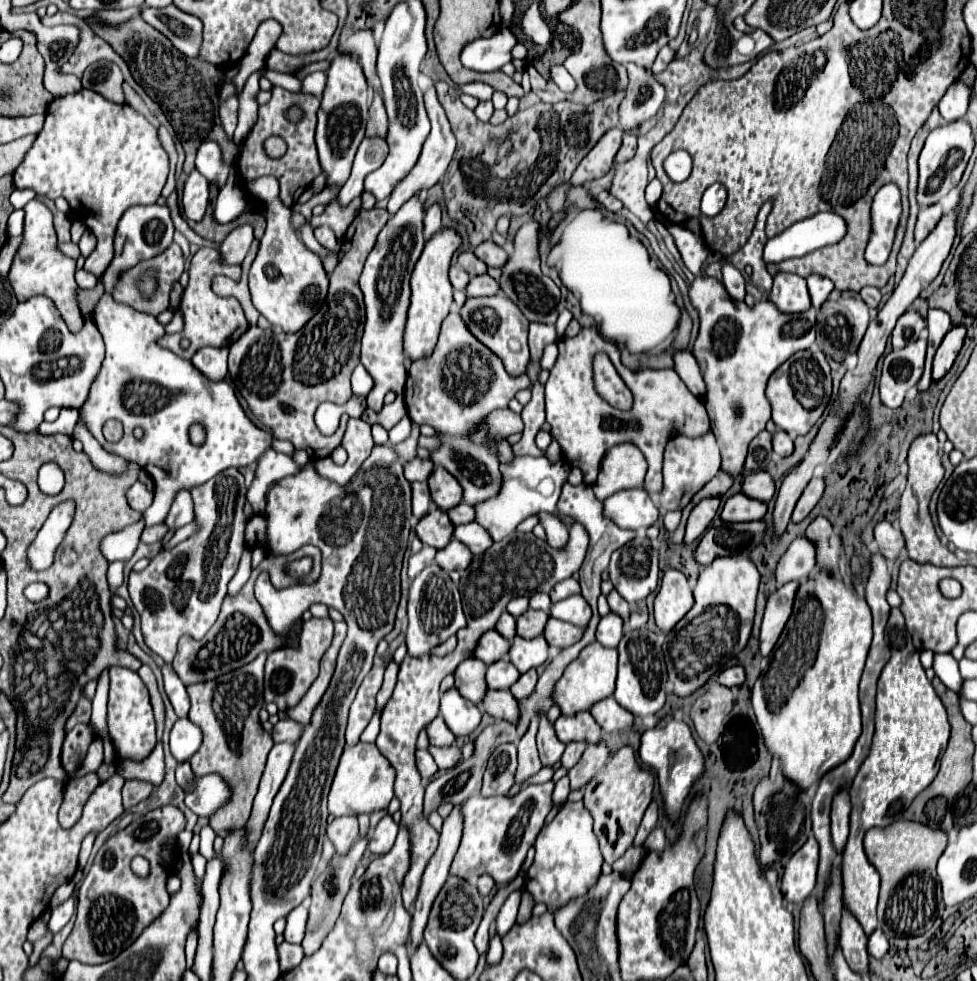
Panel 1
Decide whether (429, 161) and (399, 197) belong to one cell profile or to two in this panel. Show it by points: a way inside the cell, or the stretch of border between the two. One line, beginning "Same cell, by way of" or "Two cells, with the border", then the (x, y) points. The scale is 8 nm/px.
Same cell, by way of (418, 180)

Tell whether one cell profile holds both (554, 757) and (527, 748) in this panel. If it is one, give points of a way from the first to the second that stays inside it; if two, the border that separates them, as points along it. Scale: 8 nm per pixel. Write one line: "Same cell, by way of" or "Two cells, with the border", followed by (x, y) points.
Two cells, with the border (544, 766), (539, 757), (536, 734), (539, 731), (539, 717), (545, 712)

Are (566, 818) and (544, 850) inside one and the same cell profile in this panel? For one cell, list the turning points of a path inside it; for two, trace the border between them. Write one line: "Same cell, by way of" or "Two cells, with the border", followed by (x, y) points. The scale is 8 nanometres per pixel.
Same cell, by way of (554, 841)

